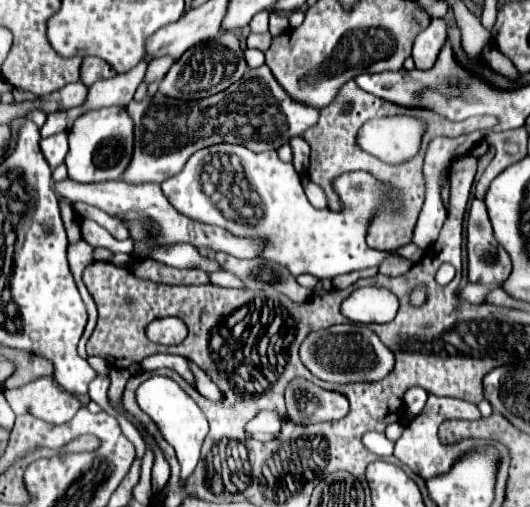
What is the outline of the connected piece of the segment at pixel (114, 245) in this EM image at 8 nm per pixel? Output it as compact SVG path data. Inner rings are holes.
M81 221L81 235L89 245L107 247L113 253L129 253L131 255L131 251L135 249L135 239L119 241L113 235L109 235L103 227L99 227L97 223L91 223L91 221Z

